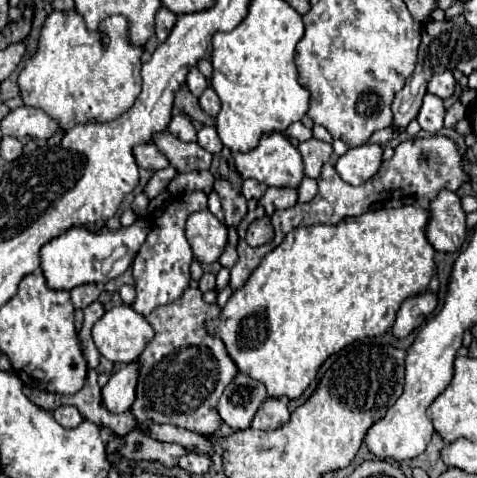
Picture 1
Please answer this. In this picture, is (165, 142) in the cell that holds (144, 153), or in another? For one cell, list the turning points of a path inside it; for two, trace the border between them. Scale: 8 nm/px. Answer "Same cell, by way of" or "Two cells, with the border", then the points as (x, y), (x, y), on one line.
Two cells, with the border (151, 141), (156, 145), (156, 148), (158, 148), (158, 150), (168, 159), (170, 165)

